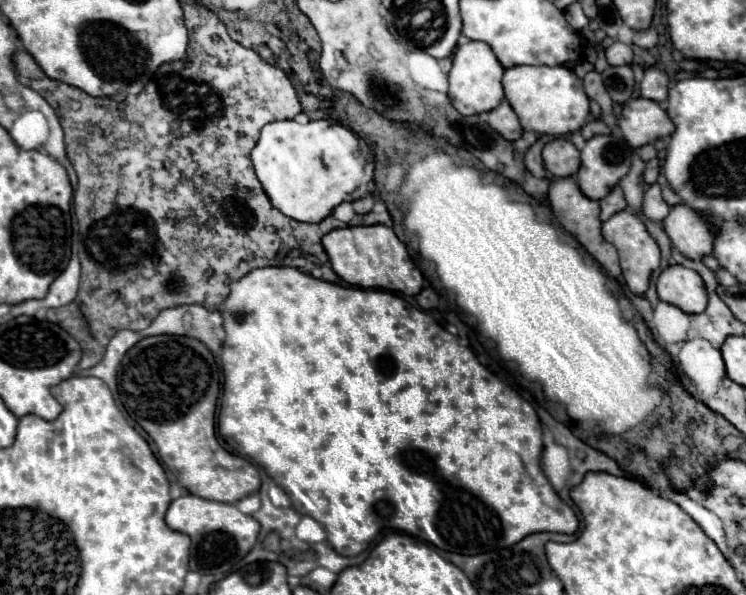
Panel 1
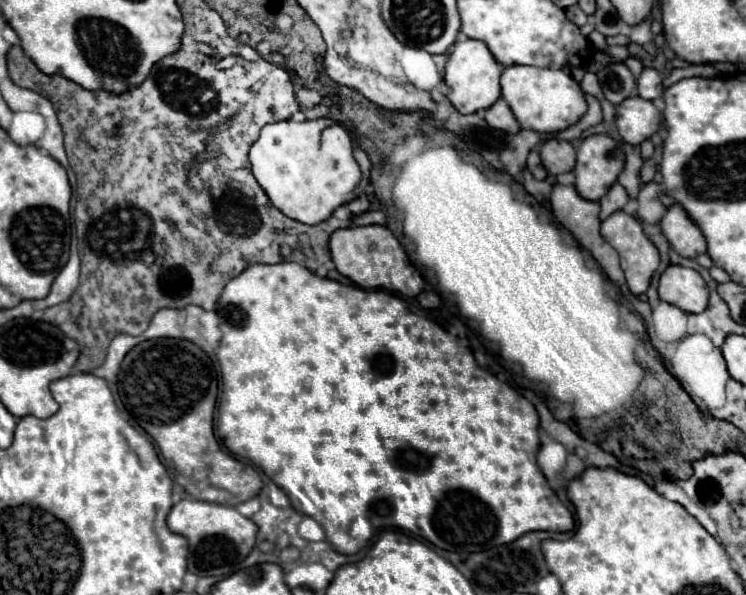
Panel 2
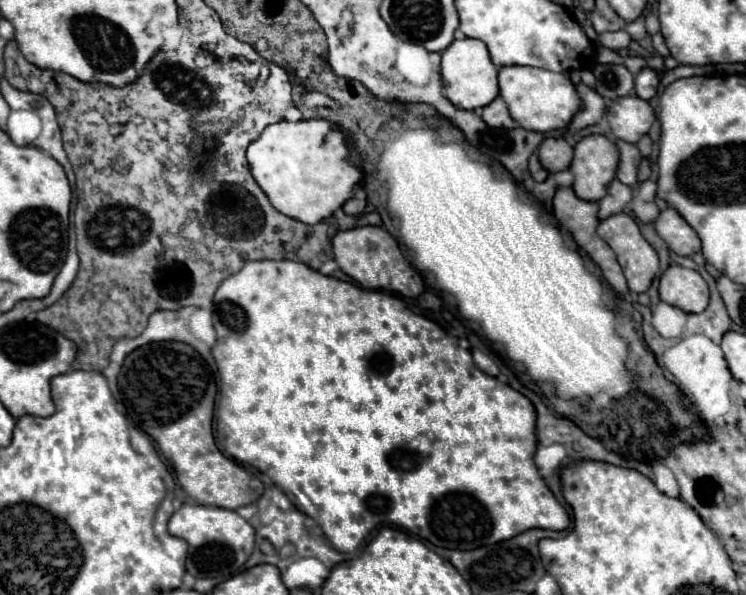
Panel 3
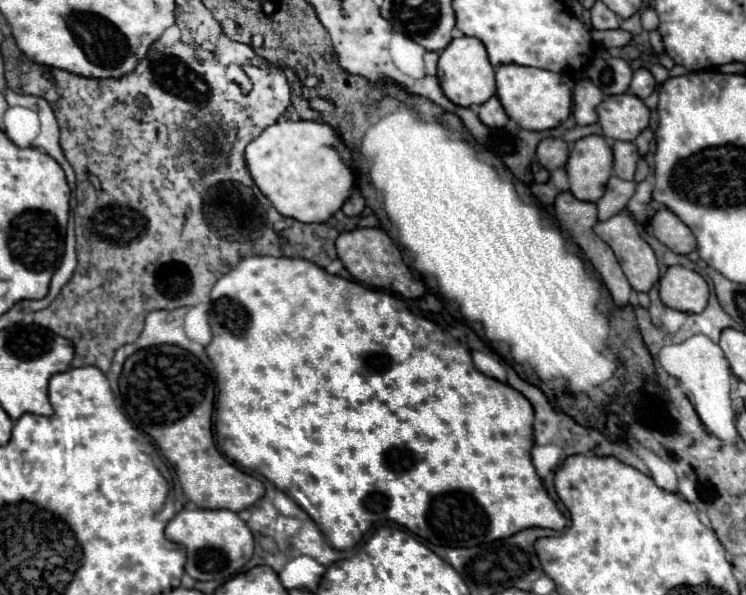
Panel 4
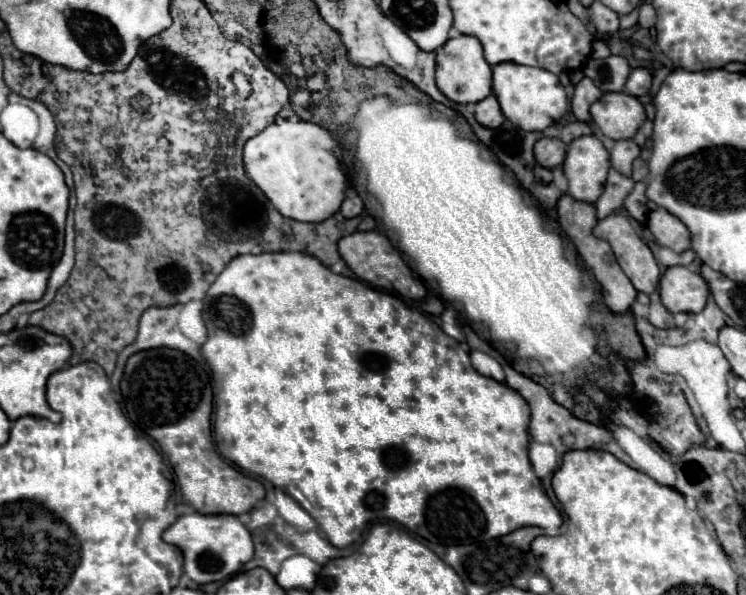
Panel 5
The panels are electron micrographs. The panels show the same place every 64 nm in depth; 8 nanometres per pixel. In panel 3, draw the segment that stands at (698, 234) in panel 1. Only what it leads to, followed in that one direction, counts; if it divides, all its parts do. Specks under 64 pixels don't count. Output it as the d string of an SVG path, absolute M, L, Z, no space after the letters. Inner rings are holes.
M666 208L654 220L658 236L668 244L668 248L680 256L692 256L700 252L698 234L682 220L674 208Z

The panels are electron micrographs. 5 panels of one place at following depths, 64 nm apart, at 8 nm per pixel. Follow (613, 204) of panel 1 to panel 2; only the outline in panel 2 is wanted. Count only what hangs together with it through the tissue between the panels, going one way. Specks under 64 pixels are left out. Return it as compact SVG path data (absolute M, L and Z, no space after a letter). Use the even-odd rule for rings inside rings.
M618 182L612 184L610 192L600 200L600 206L602 206L602 210L600 210L600 220L606 220L610 214L622 210L628 200L630 200L628 192L626 192Z

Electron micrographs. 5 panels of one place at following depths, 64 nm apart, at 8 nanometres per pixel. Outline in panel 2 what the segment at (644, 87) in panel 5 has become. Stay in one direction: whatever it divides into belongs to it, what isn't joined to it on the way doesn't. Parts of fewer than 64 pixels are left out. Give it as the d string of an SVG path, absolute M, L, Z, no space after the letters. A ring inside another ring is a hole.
M644 68L640 78L636 80L638 86L638 94L646 100L654 100L662 96L662 76L654 70L654 68Z

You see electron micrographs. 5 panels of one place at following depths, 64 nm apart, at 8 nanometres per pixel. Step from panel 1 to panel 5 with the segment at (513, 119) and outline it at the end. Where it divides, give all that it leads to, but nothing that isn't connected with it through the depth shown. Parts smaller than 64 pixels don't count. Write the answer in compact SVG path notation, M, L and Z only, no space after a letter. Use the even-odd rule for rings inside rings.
M490 94L484 100L476 102L474 116L486 128L500 128L502 122L504 122L504 116L502 116L502 112L498 108L498 100L496 100L494 94Z

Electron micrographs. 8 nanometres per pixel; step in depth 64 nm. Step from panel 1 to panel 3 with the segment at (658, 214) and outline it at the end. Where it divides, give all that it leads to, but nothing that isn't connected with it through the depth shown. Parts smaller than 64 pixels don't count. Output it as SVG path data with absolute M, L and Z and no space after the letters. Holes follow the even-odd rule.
M652 180L640 182L636 188L636 194L632 198L632 210L640 222L654 222L656 220L660 210L656 206L654 198L656 198L656 182L652 182Z

